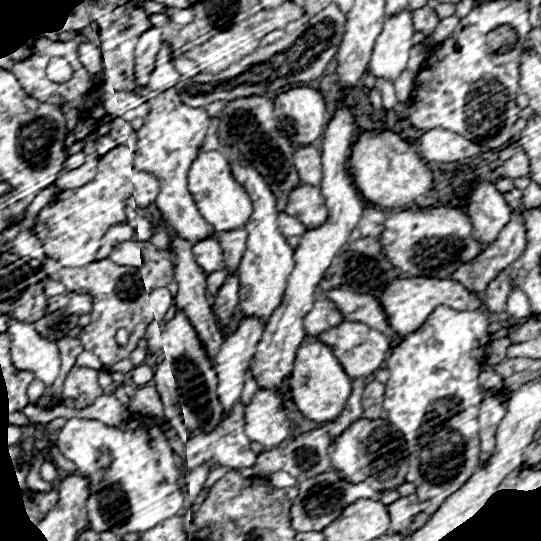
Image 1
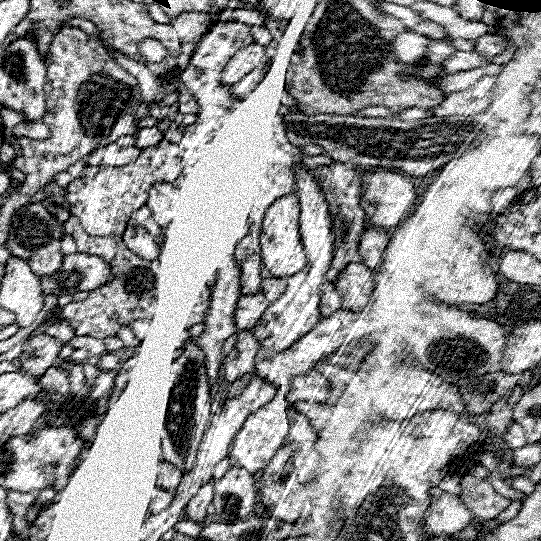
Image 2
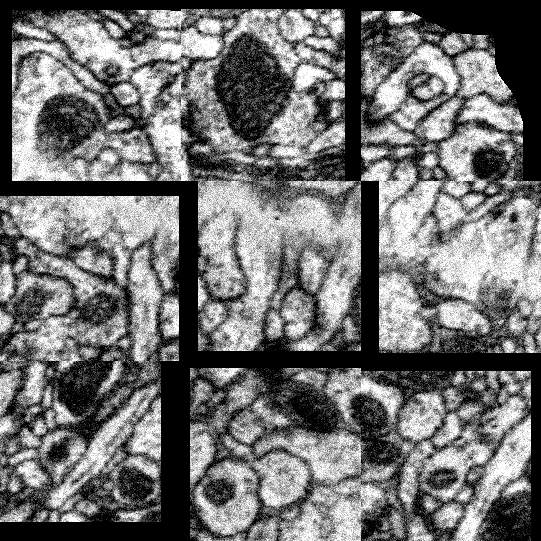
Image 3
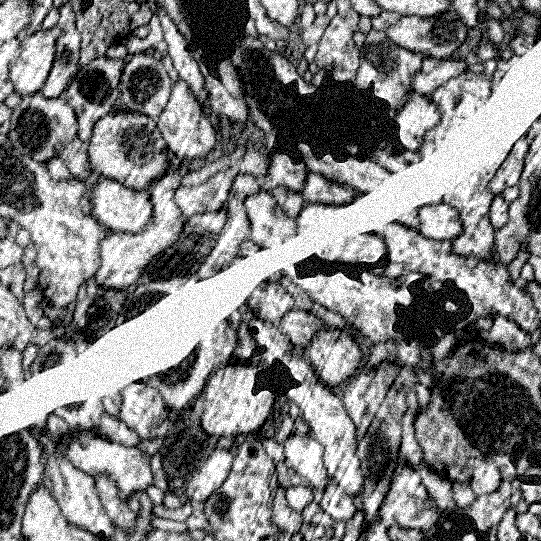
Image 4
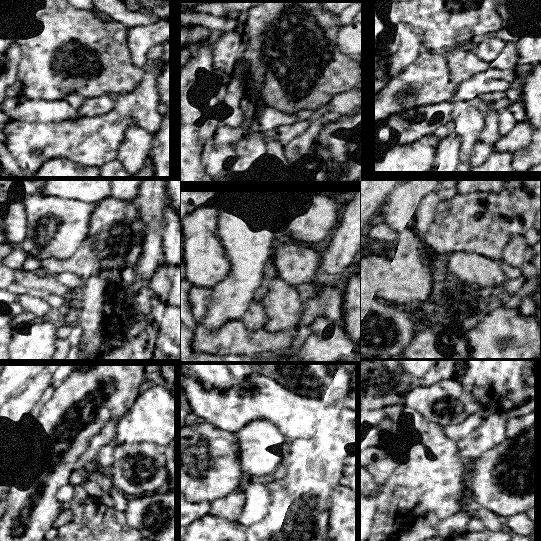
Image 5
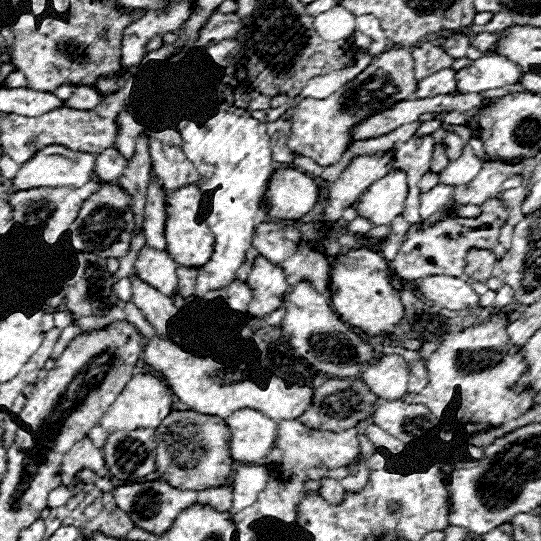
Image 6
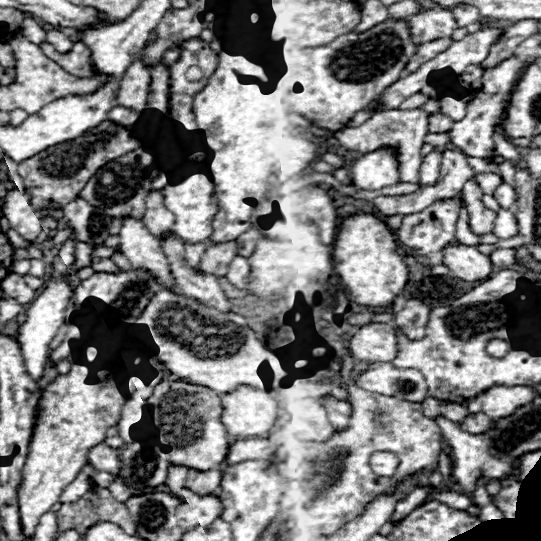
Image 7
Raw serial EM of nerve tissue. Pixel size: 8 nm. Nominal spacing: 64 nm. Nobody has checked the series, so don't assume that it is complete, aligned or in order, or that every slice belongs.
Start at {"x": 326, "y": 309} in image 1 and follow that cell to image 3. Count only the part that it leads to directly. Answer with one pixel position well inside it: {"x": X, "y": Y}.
{"x": 246, "y": 428}

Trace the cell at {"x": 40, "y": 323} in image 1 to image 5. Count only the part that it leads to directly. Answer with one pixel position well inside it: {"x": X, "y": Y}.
{"x": 56, "y": 227}

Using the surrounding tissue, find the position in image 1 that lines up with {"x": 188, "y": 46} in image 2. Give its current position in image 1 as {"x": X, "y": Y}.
{"x": 103, "y": 80}

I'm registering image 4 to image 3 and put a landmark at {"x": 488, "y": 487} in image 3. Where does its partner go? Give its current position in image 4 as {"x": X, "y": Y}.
{"x": 43, "y": 435}

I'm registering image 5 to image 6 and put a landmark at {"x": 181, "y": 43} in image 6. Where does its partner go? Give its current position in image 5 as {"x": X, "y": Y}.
{"x": 199, "y": 58}

